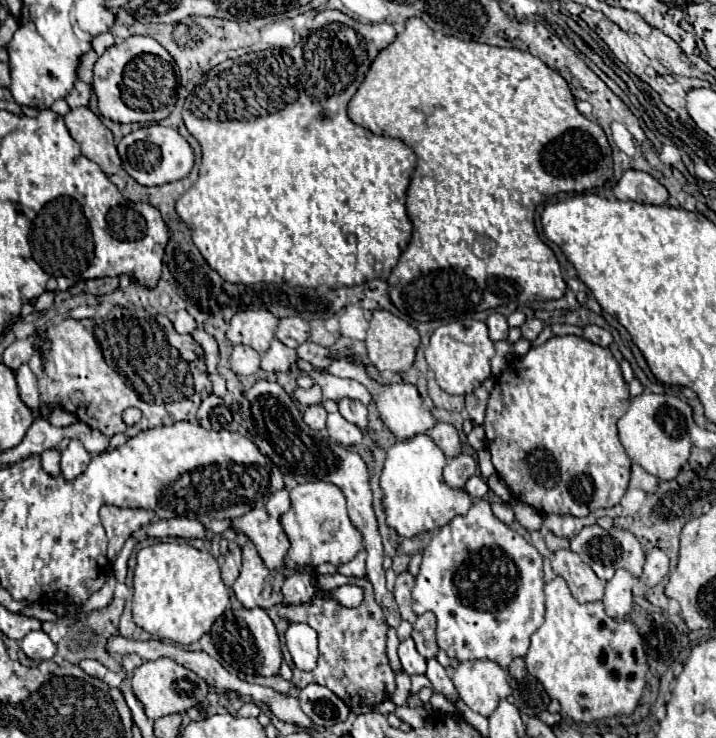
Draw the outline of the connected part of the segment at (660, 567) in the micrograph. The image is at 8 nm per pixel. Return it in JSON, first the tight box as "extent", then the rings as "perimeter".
{"extent":[642,549,670,585],"perimeter":[[[652,549],[646,551],[646,565],[644,565],[644,575],[642,581],[646,581],[648,585],[658,585],[670,571],[670,559],[664,551],[660,549]]]}

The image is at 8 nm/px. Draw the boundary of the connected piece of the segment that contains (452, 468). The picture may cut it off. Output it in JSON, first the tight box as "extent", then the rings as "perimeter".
{"extent":[444,455,476,489],"perimeter":[[[458,455],[448,461],[444,467],[444,481],[452,489],[462,489],[468,477],[472,477],[476,471],[476,461],[470,455]]]}

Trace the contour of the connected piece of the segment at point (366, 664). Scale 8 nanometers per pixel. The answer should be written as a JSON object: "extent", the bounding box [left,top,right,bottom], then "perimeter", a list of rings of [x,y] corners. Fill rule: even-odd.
{"extent":[268,575,396,705],"perimeter":[[[318,575],[318,585],[322,593],[332,593],[334,589],[342,585],[358,585],[364,589],[362,605],[358,607],[344,607],[334,599],[318,599],[310,605],[298,605],[298,607],[286,607],[286,605],[274,605],[268,613],[274,621],[280,641],[282,641],[282,653],[284,661],[290,665],[294,677],[292,683],[302,689],[308,683],[318,683],[334,691],[346,705],[378,705],[392,697],[396,683],[394,683],[394,671],[390,667],[390,661],[386,657],[386,633],[388,623],[384,619],[382,607],[374,601],[374,591],[368,579],[356,579],[356,577],[344,577],[344,575]],[[292,623],[306,623],[318,633],[318,667],[310,673],[298,669],[284,645],[284,633],[288,625]]]}

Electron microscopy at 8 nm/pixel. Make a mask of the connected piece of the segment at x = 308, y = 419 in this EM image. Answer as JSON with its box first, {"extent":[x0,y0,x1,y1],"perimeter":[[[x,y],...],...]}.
{"extent":[304,405,326,431],"perimeter":[[[310,405],[304,413],[304,423],[314,429],[314,431],[322,431],[326,427],[326,411],[324,407],[318,407],[318,405]]]}

